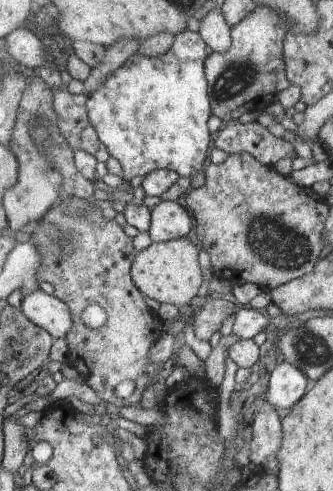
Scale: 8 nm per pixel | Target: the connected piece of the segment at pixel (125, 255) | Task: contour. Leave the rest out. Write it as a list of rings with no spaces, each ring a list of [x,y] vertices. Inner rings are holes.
[[[71,197],[65,198],[63,202],[55,204],[47,216],[32,225],[34,230],[33,242],[43,243],[39,250],[45,253],[45,264],[39,268],[40,273],[51,270],[51,280],[55,284],[55,294],[61,296],[61,300],[67,303],[73,318],[73,328],[67,332],[65,338],[71,348],[71,356],[67,361],[73,364],[73,358],[80,356],[88,367],[87,384],[92,387],[99,399],[108,401],[118,406],[131,406],[139,403],[140,394],[145,392],[146,387],[157,378],[167,372],[167,365],[151,362],[151,348],[159,342],[163,336],[163,321],[154,311],[149,310],[145,304],[142,292],[138,290],[132,277],[132,265],[137,253],[133,248],[133,237],[123,232],[121,225],[117,224],[115,218],[107,220],[102,212],[97,214],[97,220],[71,220]],[[131,380],[136,384],[135,391],[127,398],[117,397],[115,386],[118,381]]]

